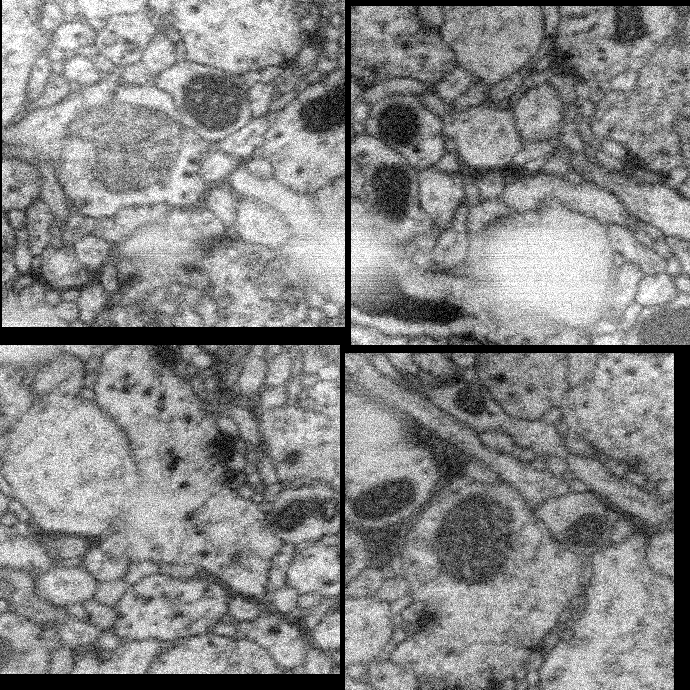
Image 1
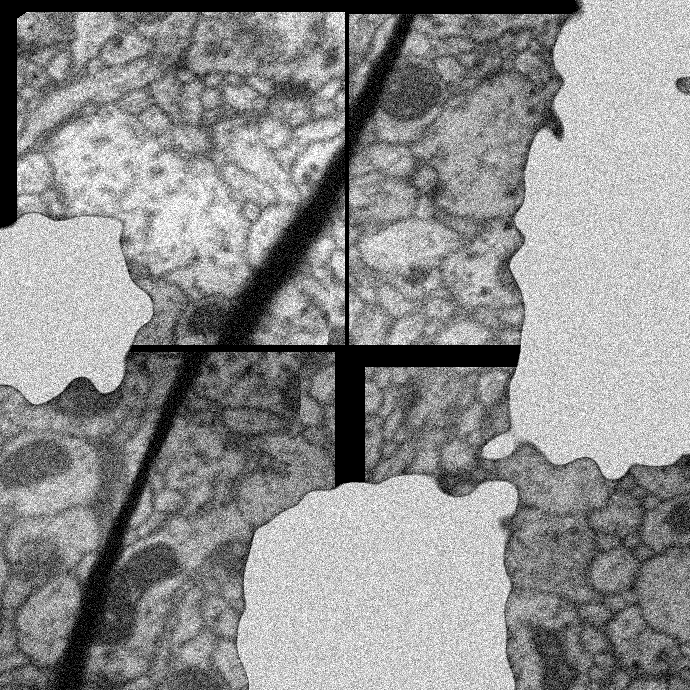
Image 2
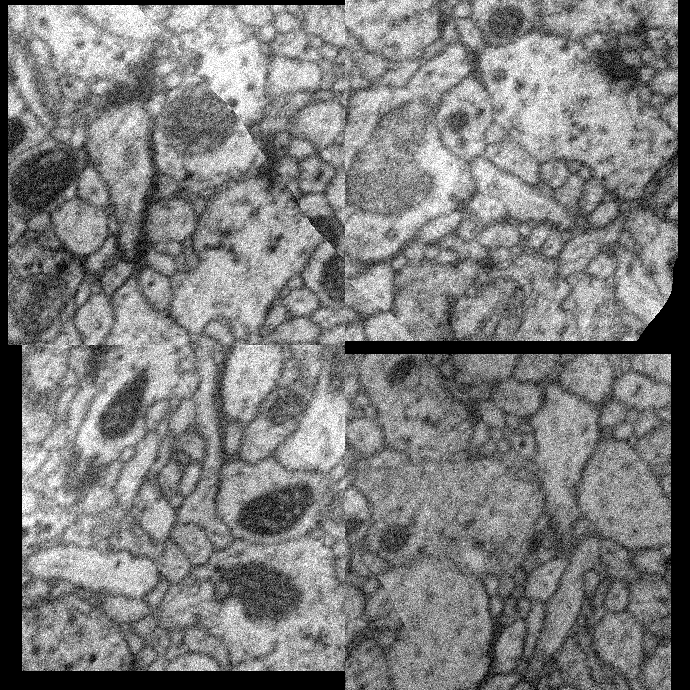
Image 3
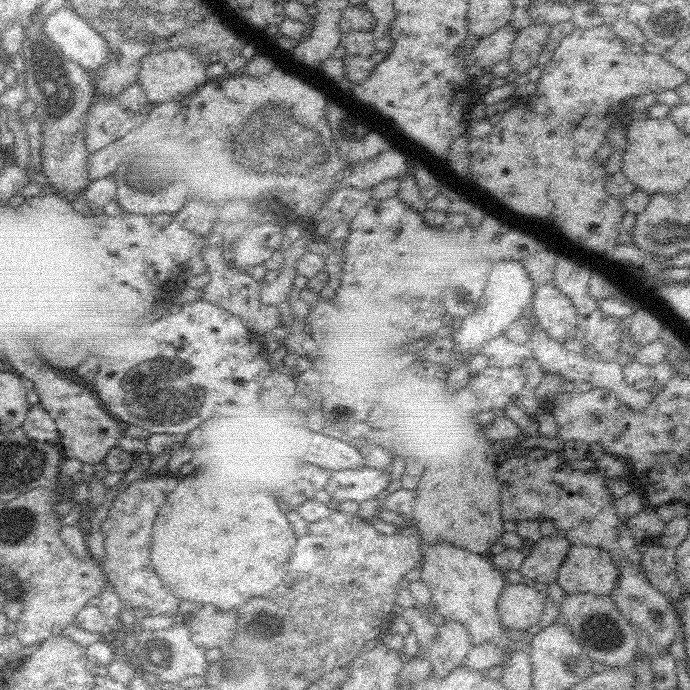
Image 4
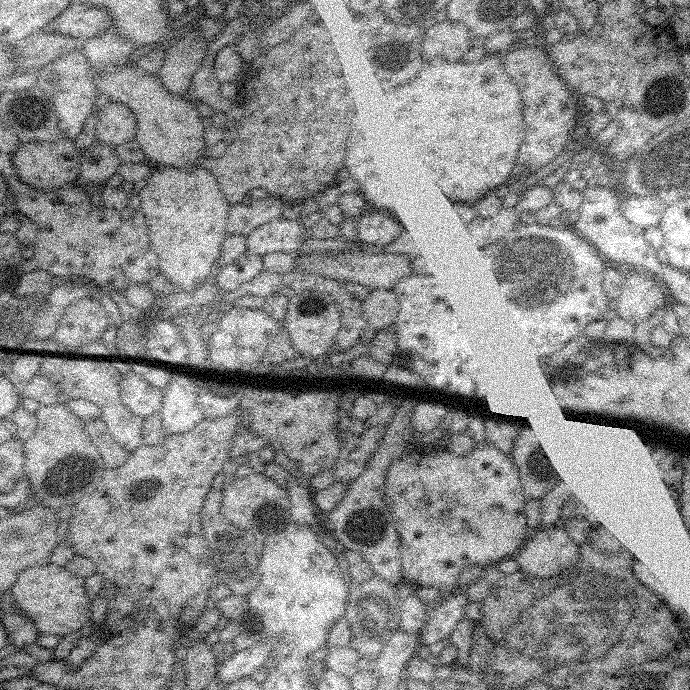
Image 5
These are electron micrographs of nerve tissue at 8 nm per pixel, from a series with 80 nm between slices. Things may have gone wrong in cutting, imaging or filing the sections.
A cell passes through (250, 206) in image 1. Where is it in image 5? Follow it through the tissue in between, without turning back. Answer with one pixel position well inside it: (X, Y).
(548, 553)

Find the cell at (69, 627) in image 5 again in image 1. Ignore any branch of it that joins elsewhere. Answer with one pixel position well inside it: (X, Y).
(352, 631)

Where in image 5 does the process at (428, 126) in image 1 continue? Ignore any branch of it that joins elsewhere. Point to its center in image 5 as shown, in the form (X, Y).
(28, 113)

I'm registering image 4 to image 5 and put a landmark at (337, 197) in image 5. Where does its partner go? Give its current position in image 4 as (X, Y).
(304, 510)

